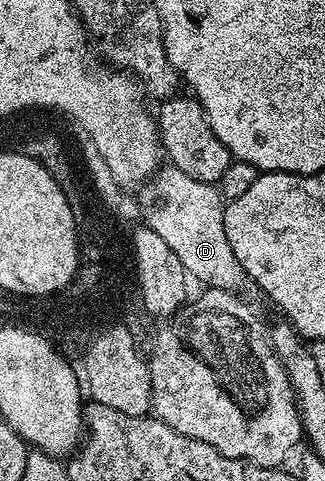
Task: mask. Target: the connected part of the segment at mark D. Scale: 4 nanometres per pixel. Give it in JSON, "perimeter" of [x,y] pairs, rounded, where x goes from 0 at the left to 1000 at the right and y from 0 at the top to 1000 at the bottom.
{"perimeter":[[[514,343],[492,349],[443,387],[431,391],[422,405],[425,422],[434,428],[437,457],[449,474],[474,480],[495,497],[529,516],[532,526],[557,541],[578,574],[588,574],[625,588],[634,599],[680,601],[698,607],[735,609],[757,590],[769,590],[769,576],[760,574],[742,547],[705,507],[692,486],[689,439],[695,435],[692,414],[662,385],[618,380],[569,364],[542,351],[538,345]]]}

